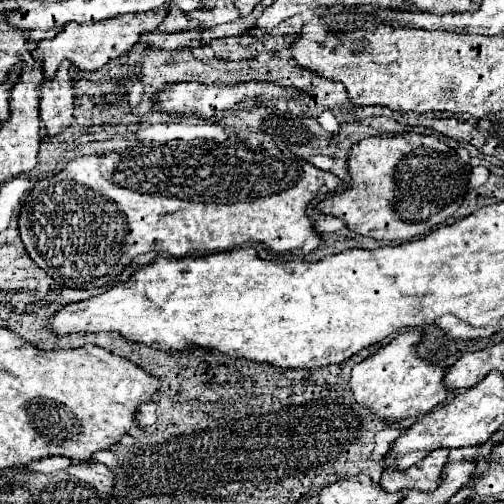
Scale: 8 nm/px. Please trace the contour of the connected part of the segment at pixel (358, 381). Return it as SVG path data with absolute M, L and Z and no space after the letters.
M419 330L403 332L353 368L349 386L359 406L365 406L369 412L377 414L377 418L397 422L401 418L417 418L447 400L447 386L443 384L445 370L415 356L413 346L419 340Z

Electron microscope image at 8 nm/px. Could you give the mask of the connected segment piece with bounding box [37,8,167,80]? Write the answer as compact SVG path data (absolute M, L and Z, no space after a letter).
M157 8L149 12L118 15L105 22L95 22L95 24L73 24L73 26L65 24L65 28L53 40L41 40L37 46L37 58L43 64L45 78L53 80L63 60L69 60L73 66L77 66L83 72L93 72L93 70L103 68L105 66L103 56L113 56L113 60L117 60L121 54L131 50L131 46L137 43L143 32L157 30L165 14L167 14L167 8Z

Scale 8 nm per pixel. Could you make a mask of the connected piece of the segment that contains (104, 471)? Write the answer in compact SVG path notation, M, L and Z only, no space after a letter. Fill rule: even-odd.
M95 462L71 464L69 474L73 474L75 478L91 484L99 492L113 494L113 490L115 490L115 474L105 464L95 464Z

